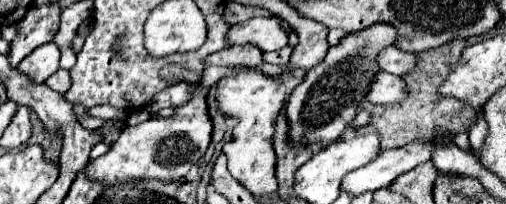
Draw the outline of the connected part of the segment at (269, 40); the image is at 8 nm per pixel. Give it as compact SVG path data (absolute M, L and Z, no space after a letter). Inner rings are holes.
M252 18L248 22L240 22L230 26L228 30L228 46L244 46L252 44L262 52L274 52L288 44L288 34L280 26L282 18Z

